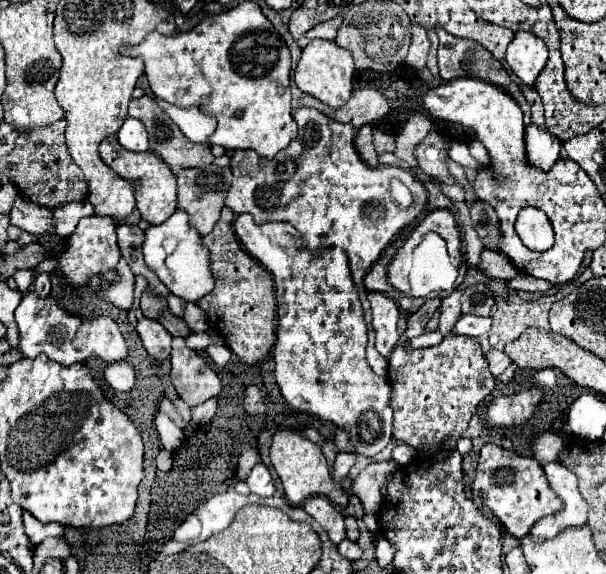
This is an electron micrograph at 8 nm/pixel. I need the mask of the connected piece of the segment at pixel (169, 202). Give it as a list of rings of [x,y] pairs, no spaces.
[[[110,135],[100,143],[100,157],[120,177],[124,177],[128,181],[140,179],[140,185],[136,187],[136,207],[138,207],[144,221],[148,221],[150,225],[164,223],[176,211],[176,175],[170,171],[170,167],[160,157],[156,157],[156,153],[152,153],[152,151],[144,151],[144,153],[126,151],[116,141],[116,135]]]

